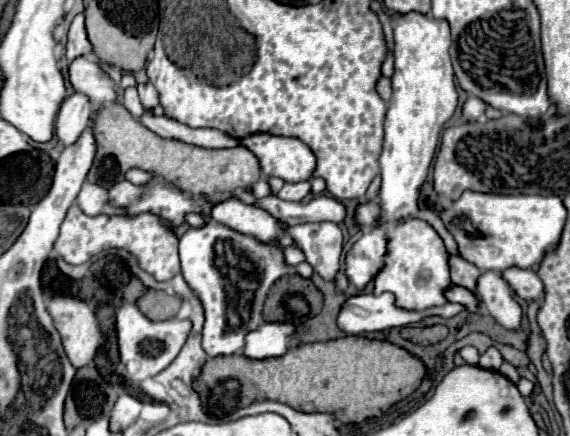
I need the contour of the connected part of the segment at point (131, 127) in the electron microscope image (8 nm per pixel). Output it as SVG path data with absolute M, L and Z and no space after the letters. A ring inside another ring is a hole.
M117 102L101 106L91 118L91 128L97 140L97 154L87 178L89 182L101 186L103 182L105 186L111 186L123 180L129 168L141 168L155 176L161 176L163 180L169 180L169 184L181 188L181 192L191 196L217 196L223 192L233 192L237 188L247 188L261 178L259 160L245 146L239 144L235 148L209 150L179 140L165 140L145 128Z

